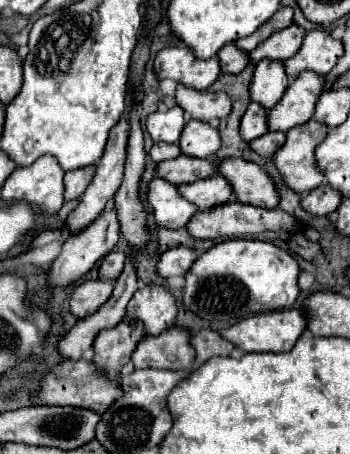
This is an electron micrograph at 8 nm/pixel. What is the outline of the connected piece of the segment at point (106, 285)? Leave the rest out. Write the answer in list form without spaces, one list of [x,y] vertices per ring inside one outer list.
[[[86,280],[78,284],[70,298],[70,312],[82,320],[94,314],[112,294],[114,284],[108,280]]]

